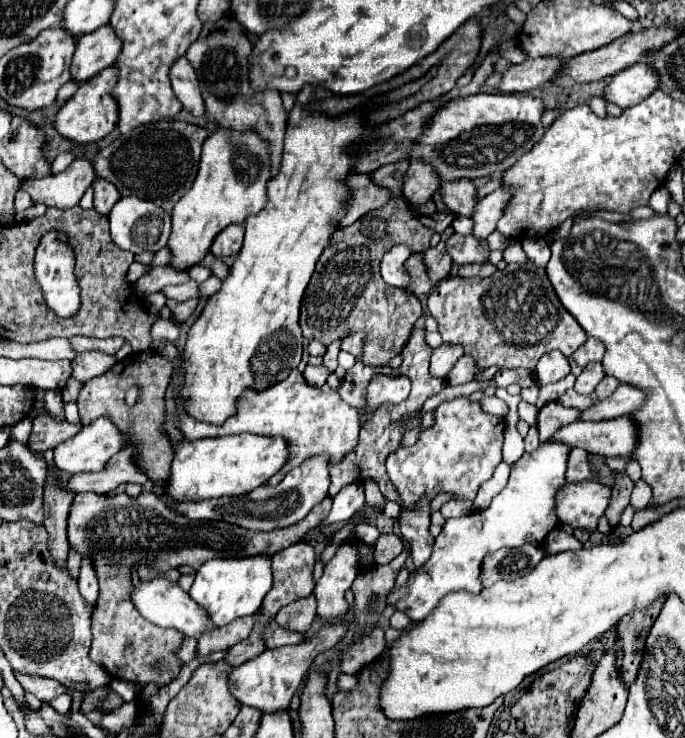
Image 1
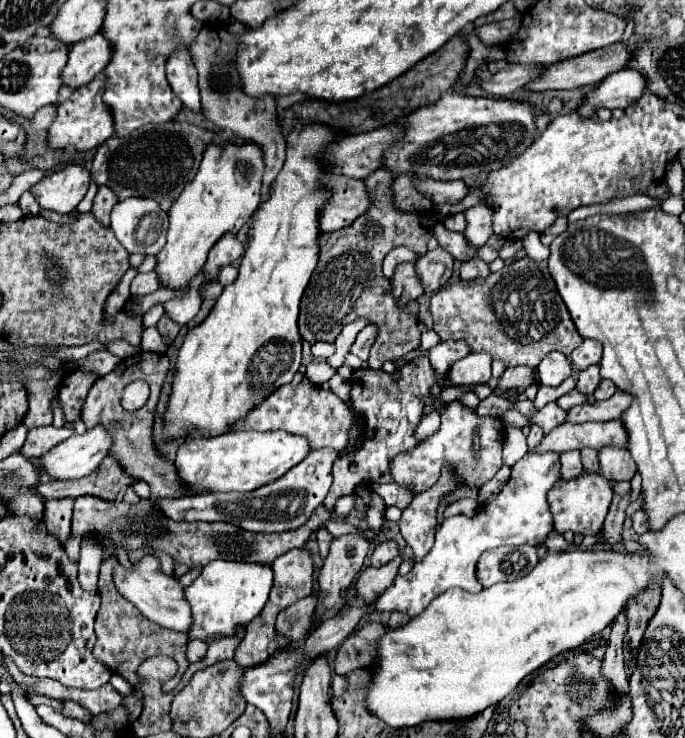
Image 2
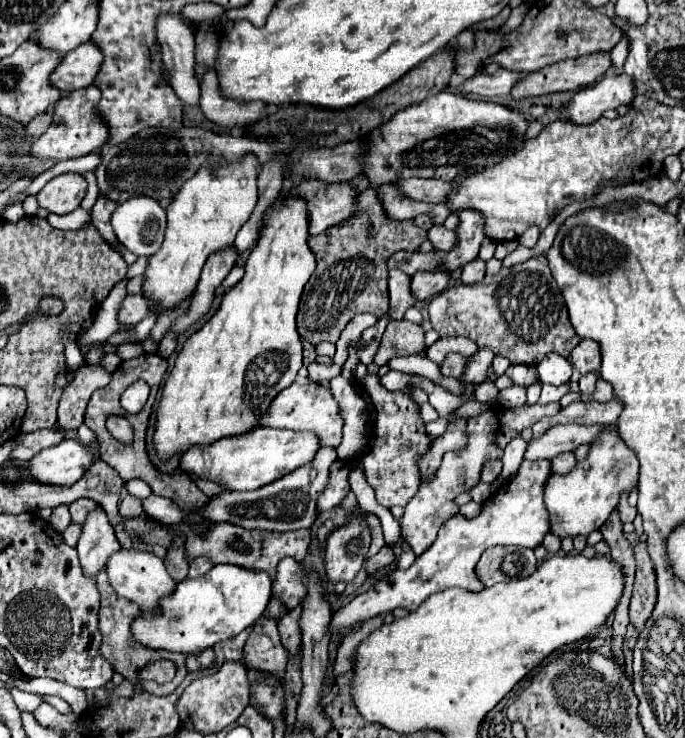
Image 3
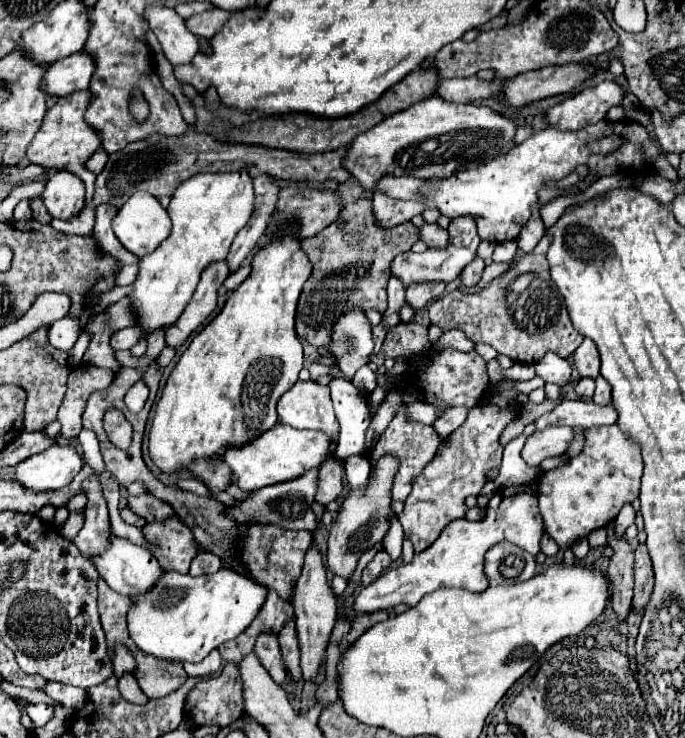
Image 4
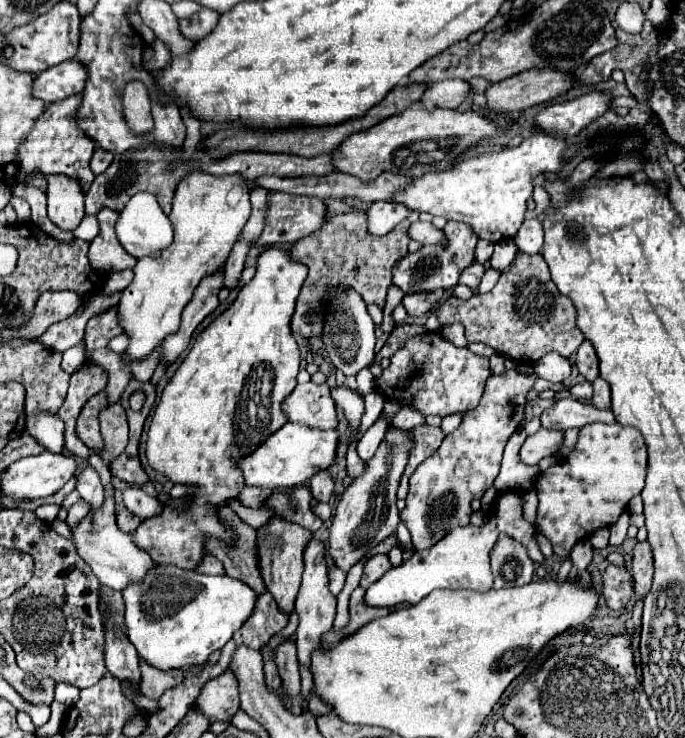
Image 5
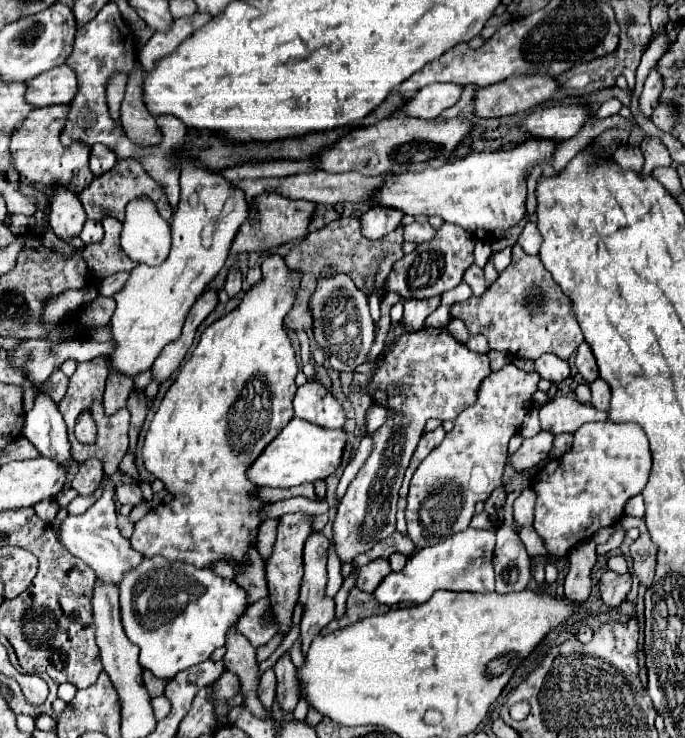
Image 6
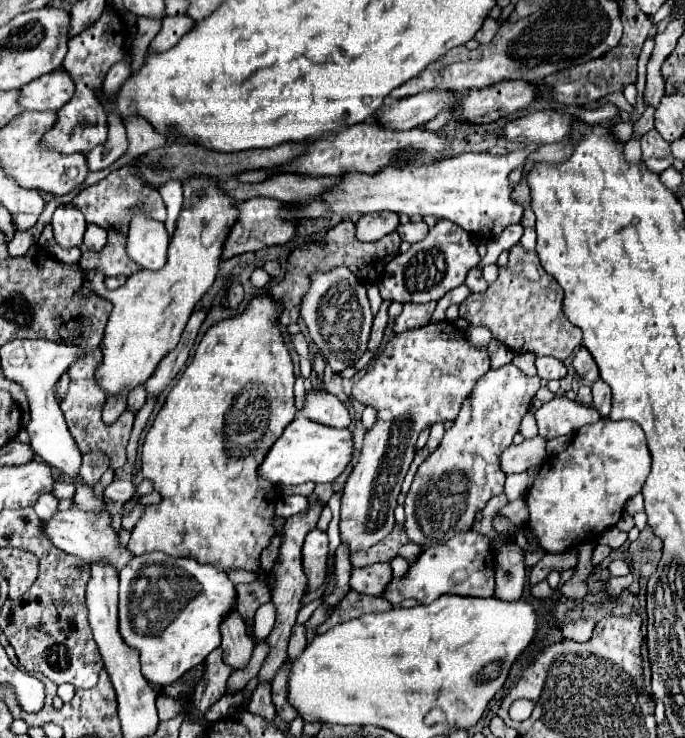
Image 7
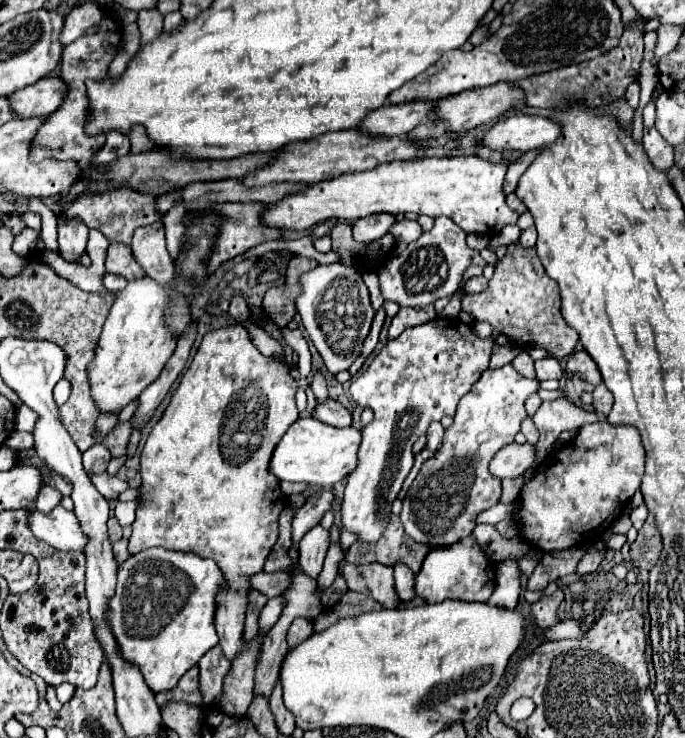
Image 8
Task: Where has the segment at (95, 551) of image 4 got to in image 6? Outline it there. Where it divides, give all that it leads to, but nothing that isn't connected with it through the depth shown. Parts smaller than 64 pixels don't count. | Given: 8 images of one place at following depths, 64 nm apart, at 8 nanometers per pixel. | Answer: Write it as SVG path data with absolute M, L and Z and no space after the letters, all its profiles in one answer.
M96 458L86 460L84 464L80 464L80 468L72 480L72 488L78 490L80 496L90 496L100 486L102 474L104 474L102 464Z

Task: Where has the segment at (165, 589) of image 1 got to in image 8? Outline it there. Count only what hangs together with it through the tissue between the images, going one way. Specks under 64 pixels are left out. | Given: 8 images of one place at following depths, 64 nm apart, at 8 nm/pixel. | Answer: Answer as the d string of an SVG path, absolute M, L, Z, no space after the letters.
M56 506L48 514L40 514L34 508L30 516L30 528L36 538L58 550L86 550L86 534L82 534L82 526L78 526L78 518L74 512Z

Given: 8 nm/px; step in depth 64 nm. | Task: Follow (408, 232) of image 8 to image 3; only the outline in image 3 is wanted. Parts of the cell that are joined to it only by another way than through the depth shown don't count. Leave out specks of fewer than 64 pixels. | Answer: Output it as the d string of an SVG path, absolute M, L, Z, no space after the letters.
M434 224L428 230L428 240L434 244L436 250L454 250L454 246L458 246L458 236L440 224Z

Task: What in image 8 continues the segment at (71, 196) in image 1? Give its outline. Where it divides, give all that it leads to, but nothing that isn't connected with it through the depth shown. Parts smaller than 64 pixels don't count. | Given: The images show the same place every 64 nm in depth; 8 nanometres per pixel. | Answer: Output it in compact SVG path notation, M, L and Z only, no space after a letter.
M58 216L58 248L64 260L78 260L86 250L86 242L88 230L82 222L62 222L62 216Z

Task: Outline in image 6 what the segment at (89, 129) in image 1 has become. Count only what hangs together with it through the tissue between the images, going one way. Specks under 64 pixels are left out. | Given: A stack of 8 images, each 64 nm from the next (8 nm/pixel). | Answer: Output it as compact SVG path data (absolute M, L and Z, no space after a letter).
M70 104L38 108L12 134L10 152L14 158L16 170L20 172L20 178L26 184L60 182L60 184L72 188L74 192L82 192L92 182L94 174L88 168L90 146L82 146L82 142L74 142L74 146L62 146L62 142L58 138L58 134L62 134L62 122L66 120L66 110L70 110Z

